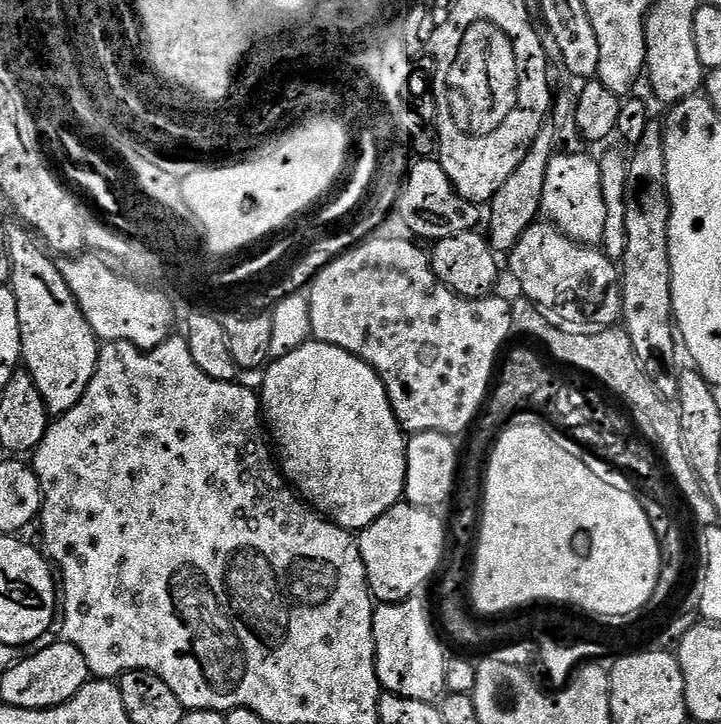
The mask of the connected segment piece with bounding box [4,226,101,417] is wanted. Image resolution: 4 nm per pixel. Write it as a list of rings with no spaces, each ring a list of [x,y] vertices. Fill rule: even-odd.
[[[19,227],[10,229],[4,240],[12,271],[10,287],[18,306],[20,358],[49,413],[58,417],[86,394],[98,366],[101,341],[90,330],[90,322],[86,322],[70,286],[66,286],[59,263],[51,260],[53,257],[27,227]]]

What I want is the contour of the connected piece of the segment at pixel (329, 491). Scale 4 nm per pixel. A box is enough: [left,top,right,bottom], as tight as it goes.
[258,339,408,530]

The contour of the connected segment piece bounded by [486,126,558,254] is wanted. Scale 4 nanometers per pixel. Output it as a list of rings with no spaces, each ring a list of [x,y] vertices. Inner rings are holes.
[[[545,126],[538,134],[538,138],[534,138],[526,158],[522,158],[522,162],[518,162],[518,170],[514,170],[514,174],[510,174],[510,178],[506,178],[502,190],[498,190],[494,194],[494,198],[490,201],[492,217],[489,220],[487,217],[486,220],[486,235],[497,253],[511,253],[512,247],[518,242],[518,238],[522,238],[524,231],[531,224],[537,223],[542,212],[546,170],[557,148],[555,130],[552,129],[552,126]]]

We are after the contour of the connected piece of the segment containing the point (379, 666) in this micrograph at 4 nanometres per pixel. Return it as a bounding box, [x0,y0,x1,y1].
[372,594,449,705]

